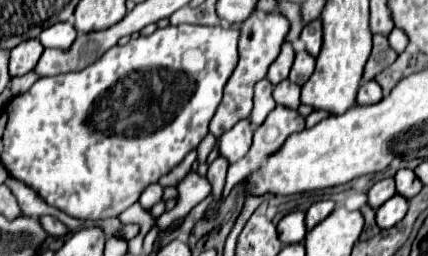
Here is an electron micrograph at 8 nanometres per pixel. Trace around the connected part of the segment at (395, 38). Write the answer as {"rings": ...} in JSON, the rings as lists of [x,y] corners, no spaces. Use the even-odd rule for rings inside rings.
{"rings":[[[395,28],[391,34],[389,34],[389,44],[395,48],[395,52],[403,52],[407,48],[407,36],[403,34],[403,30]]]}

